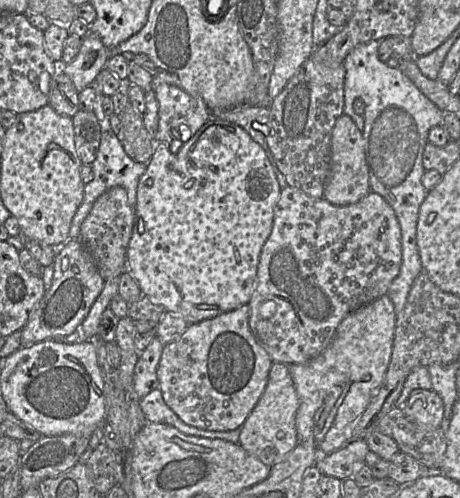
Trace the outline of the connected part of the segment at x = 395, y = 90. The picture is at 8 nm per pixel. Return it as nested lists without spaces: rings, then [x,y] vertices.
[[[371,40],[354,47],[344,59],[344,114],[352,117],[351,104],[355,99],[361,98],[365,103],[364,110],[364,152],[369,172],[369,184],[372,192],[381,195],[393,208],[401,229],[402,262],[398,275],[391,282],[387,295],[393,302],[396,315],[400,314],[406,304],[412,284],[423,270],[417,246],[417,223],[419,209],[425,200],[428,191],[422,185],[423,152],[428,142],[430,129],[443,125],[443,112],[430,101],[414,83],[399,69],[390,68],[380,61],[378,48],[381,40]]]

